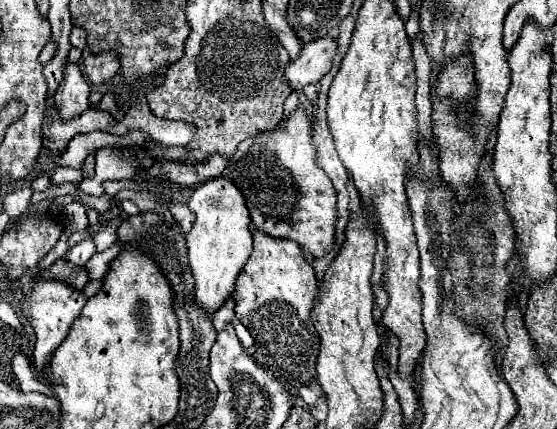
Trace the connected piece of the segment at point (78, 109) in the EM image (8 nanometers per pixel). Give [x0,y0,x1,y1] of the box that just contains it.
[54,63,90,121]

